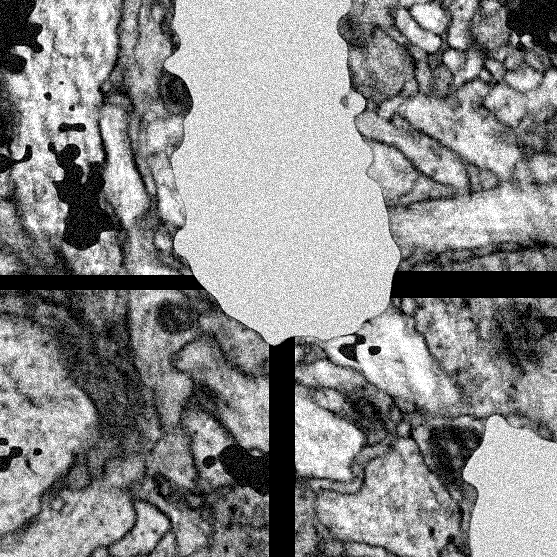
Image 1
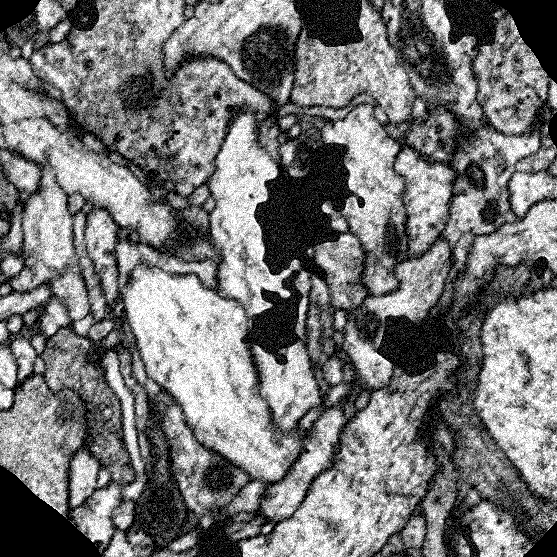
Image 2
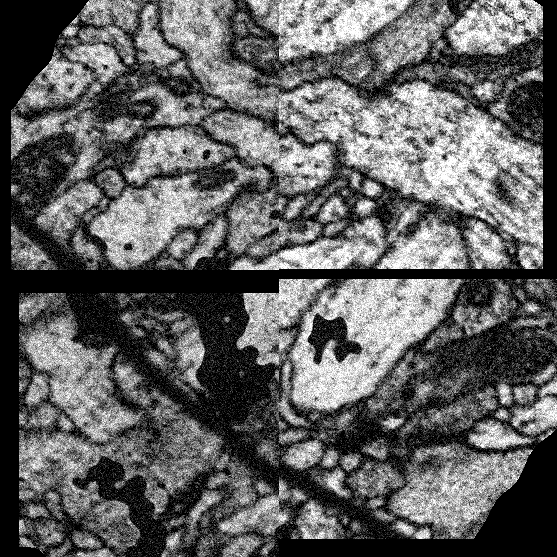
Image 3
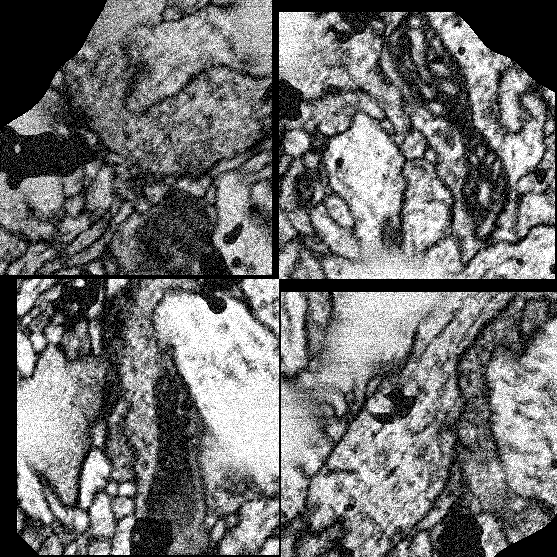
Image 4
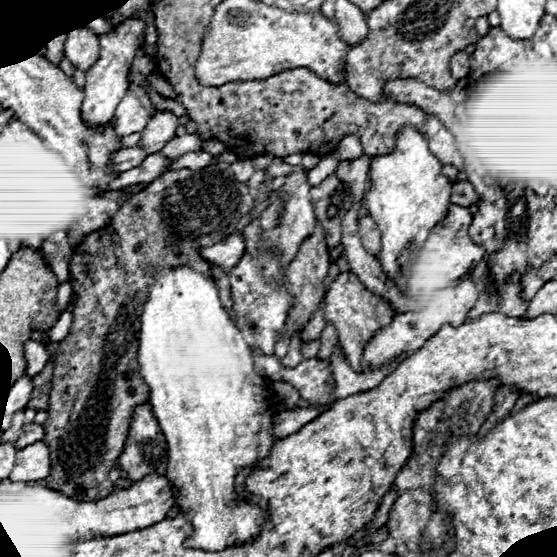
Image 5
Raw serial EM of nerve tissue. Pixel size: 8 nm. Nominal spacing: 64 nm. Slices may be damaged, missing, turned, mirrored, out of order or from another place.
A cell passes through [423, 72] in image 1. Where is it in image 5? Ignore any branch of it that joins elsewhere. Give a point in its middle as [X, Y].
[88, 214]

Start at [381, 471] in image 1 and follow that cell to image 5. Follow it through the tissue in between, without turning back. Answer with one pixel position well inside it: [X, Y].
[414, 34]

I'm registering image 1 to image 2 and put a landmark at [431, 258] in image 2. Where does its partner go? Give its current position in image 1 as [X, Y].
[172, 410]

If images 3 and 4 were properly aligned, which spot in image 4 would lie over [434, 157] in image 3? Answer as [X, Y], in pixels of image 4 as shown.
[362, 485]

